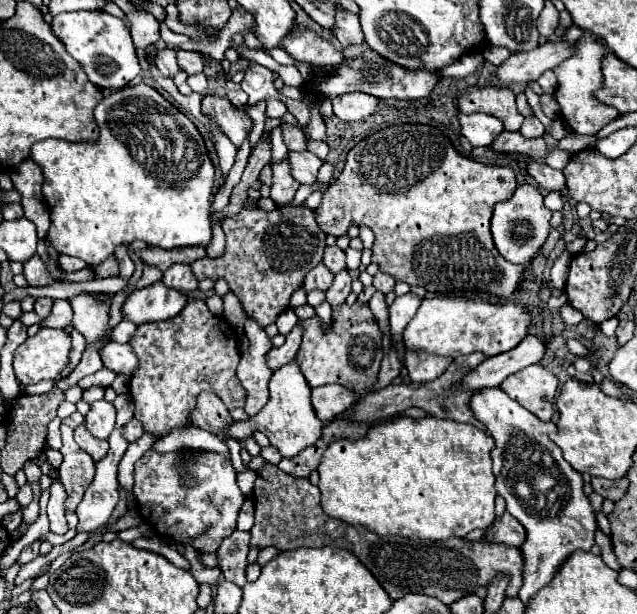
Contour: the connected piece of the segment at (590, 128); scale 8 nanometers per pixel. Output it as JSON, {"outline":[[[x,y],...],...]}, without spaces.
{"outline":[[[584,32],[584,36],[574,46],[574,54],[570,58],[566,58],[562,64],[558,64],[556,68],[552,68],[556,78],[558,78],[558,88],[556,88],[554,96],[556,96],[556,102],[560,106],[560,114],[562,114],[564,122],[568,124],[568,128],[576,134],[592,136],[600,128],[604,128],[608,122],[612,122],[620,116],[616,108],[610,108],[610,106],[598,102],[594,96],[594,92],[598,88],[602,88],[602,84],[604,84],[604,78],[602,78],[604,54],[606,54],[604,44],[600,44],[594,36]]]}

